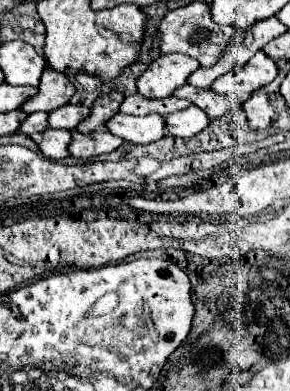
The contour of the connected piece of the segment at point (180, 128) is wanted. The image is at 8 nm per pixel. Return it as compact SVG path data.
M195 105L183 111L175 111L165 117L165 129L175 137L193 137L199 131L207 129L209 123L211 123L209 115Z

